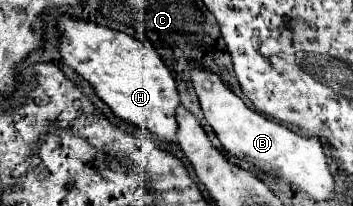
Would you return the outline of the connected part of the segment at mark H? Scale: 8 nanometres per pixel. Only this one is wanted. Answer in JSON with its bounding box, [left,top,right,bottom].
[58,16,180,142]

